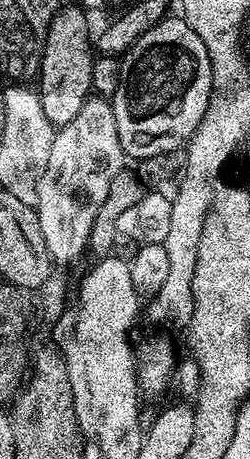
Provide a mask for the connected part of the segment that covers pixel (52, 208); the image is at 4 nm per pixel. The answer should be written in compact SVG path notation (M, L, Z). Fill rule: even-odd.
M90 98L70 118L70 122L59 125L55 129L50 146L50 159L46 161L46 170L42 170L42 178L38 178L38 202L34 205L41 222L42 237L51 259L58 265L68 264L80 256L80 251L87 249L91 227L95 215L102 207L102 202L109 193L110 182L125 167L126 157L122 150L122 142L118 142L118 126L114 122L114 110L111 103L104 98Z

